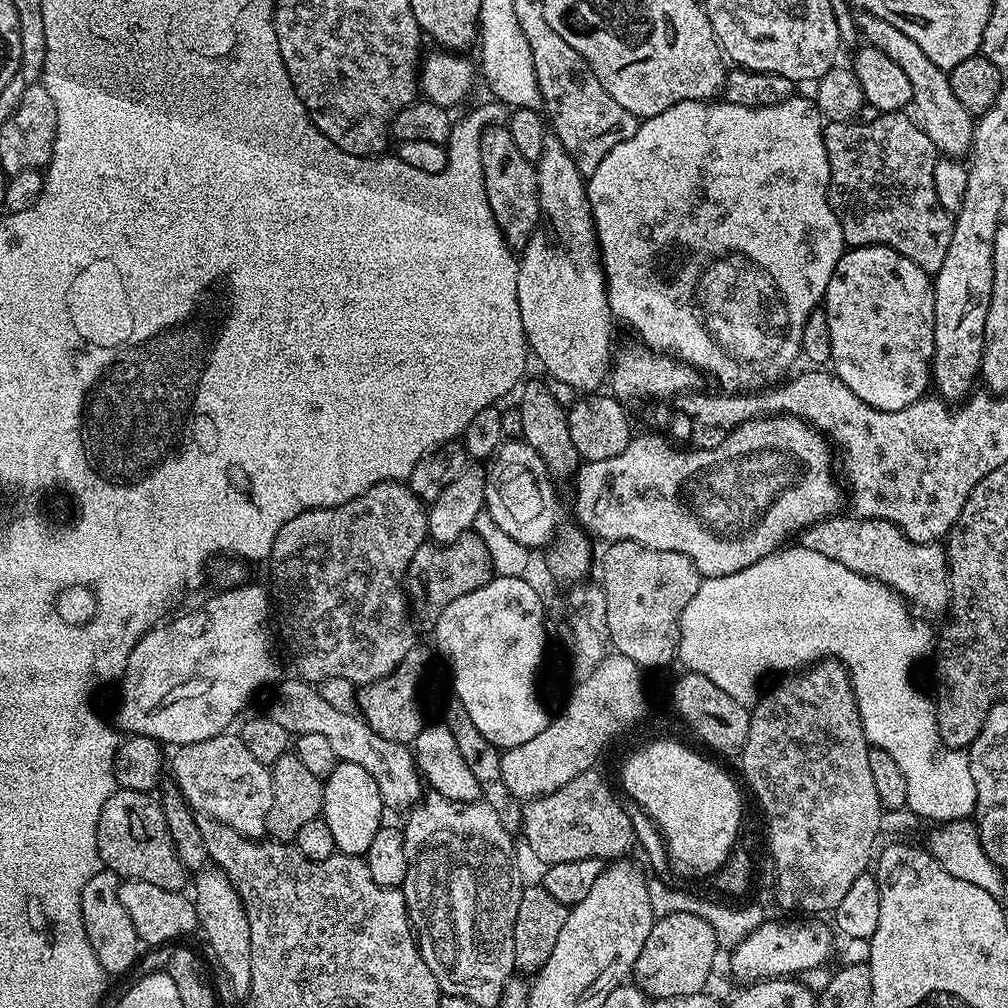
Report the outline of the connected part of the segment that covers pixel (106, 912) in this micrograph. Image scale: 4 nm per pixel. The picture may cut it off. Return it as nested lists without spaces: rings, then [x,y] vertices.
[[[101,870],[86,882],[80,895],[80,913],[86,930],[86,938],[103,966],[105,973],[124,972],[136,960],[142,951],[142,945],[134,930],[134,922],[130,922],[130,914],[126,914],[126,906],[118,898],[121,877],[115,872]]]

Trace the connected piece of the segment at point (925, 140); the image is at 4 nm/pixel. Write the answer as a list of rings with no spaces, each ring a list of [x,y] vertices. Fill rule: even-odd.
[[[903,111],[881,112],[874,121],[849,122],[846,124],[842,122],[825,123],[824,145],[826,146],[826,154],[828,155],[828,165],[830,166],[828,201],[838,218],[838,222],[842,226],[844,243],[849,249],[870,248],[873,246],[893,248],[898,254],[910,258],[910,262],[914,262],[923,272],[934,274],[938,270],[942,270],[942,262],[946,262],[946,250],[950,250],[954,216],[953,213],[945,210],[942,202],[938,202],[938,194],[934,194],[934,166],[938,159],[934,142],[930,142],[930,138],[925,134],[924,129],[920,127],[919,123],[911,115],[908,115],[909,117],[904,115],[908,114],[905,114]]]

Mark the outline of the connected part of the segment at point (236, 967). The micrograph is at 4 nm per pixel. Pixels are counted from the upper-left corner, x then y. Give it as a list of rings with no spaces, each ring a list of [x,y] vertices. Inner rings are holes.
[[[205,867],[195,880],[194,903],[199,931],[201,933],[204,931],[204,936],[212,947],[212,956],[228,979],[229,990],[237,996],[237,1001],[243,1002],[250,994],[250,922],[244,904],[236,889],[228,881],[227,874],[221,872],[219,867]]]

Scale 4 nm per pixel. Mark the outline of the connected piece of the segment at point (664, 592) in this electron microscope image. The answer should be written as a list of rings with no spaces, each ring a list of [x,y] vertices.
[[[614,540],[604,552],[604,580],[602,587],[606,598],[606,626],[611,647],[640,665],[641,669],[660,668],[675,661],[680,646],[680,615],[686,602],[698,594],[702,579],[700,572],[686,558],[686,554],[663,552],[642,546],[633,540]]]

